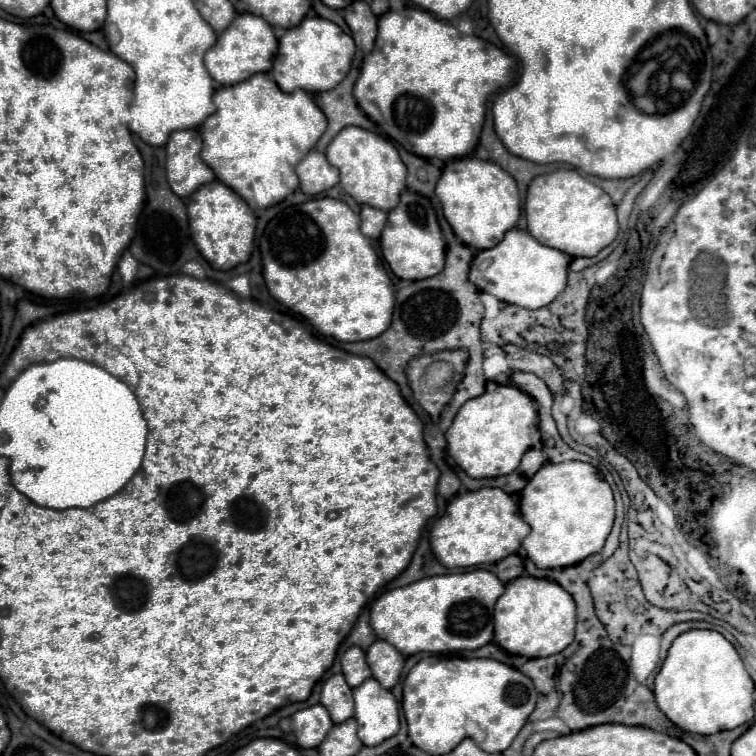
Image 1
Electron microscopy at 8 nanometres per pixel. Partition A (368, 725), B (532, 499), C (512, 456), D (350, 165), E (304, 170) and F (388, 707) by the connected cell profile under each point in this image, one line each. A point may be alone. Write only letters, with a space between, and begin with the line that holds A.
A F
B
C
D
E

